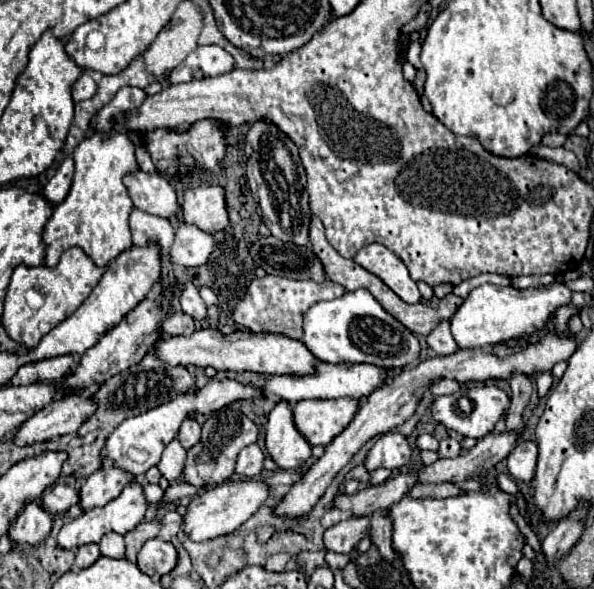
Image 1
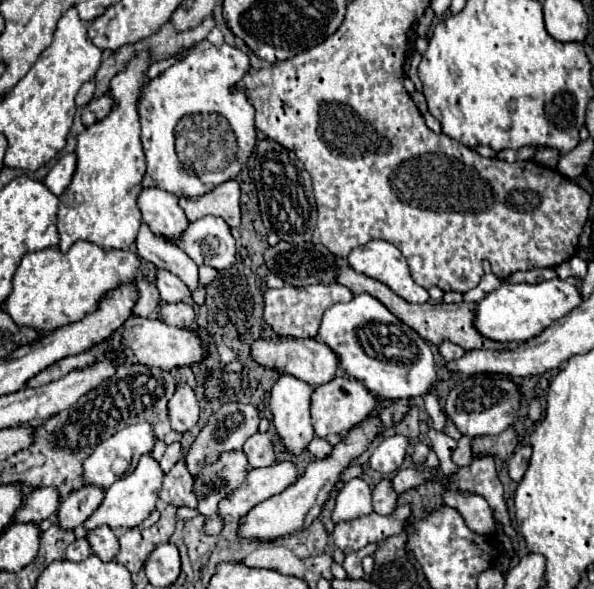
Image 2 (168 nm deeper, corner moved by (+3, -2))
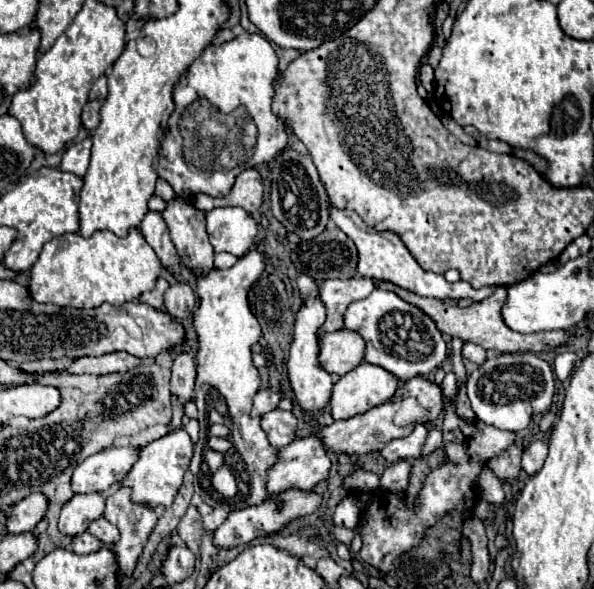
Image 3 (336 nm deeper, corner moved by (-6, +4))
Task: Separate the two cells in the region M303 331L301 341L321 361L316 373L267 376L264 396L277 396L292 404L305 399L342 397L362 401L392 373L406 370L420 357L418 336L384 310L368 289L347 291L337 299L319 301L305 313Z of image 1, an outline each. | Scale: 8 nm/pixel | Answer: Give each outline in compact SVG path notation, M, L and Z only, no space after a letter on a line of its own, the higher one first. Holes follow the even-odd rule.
M368 289L347 291L337 299L319 301L305 313L303 331L301 341L325 363L370 364L380 371L397 373L411 367L420 357L418 336L384 310Z
M321 362L316 368L316 373L310 375L273 375L267 376L264 396L277 396L279 400L285 399L295 404L305 399L341 399L342 397L353 397L363 400L372 391L391 377L391 372L380 371L375 365L370 364L331 364Z

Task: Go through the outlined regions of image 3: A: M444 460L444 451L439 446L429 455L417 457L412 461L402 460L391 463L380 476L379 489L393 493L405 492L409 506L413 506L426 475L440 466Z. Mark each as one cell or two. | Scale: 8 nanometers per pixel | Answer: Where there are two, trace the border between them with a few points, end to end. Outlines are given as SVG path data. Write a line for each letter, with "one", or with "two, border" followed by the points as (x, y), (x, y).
A: two, border (411, 461), (408, 484), (405, 491)

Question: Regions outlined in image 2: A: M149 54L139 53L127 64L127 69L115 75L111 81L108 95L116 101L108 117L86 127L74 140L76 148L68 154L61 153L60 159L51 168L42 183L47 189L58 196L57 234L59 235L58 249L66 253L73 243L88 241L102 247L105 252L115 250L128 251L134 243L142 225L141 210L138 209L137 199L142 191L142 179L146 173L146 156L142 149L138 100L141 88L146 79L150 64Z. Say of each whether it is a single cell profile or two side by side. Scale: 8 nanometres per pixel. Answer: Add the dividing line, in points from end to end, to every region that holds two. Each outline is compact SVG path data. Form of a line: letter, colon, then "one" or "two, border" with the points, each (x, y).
A: two, border (73, 151), (76, 159), (74, 172), (70, 182), (58, 196)

